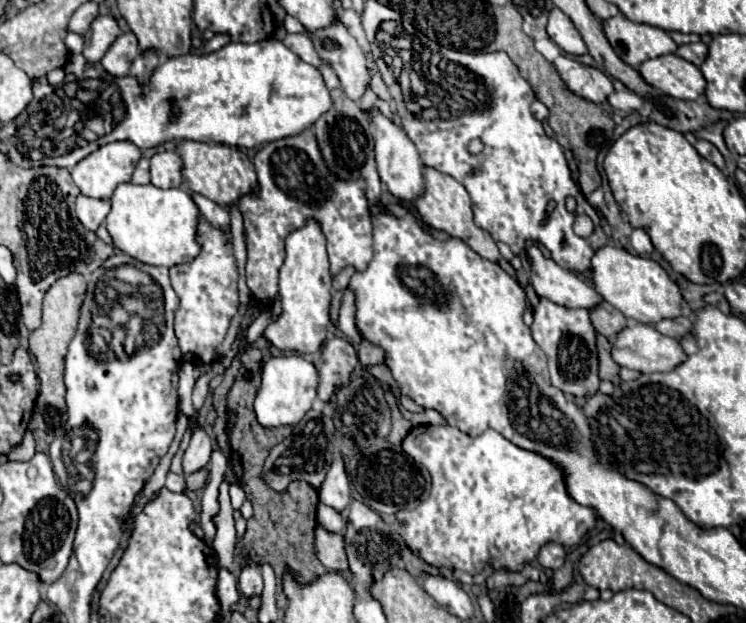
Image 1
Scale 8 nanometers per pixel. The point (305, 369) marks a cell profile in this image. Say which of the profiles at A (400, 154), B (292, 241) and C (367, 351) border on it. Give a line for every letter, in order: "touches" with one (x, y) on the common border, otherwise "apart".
A: apart
B: touches (297, 352)
C: apart

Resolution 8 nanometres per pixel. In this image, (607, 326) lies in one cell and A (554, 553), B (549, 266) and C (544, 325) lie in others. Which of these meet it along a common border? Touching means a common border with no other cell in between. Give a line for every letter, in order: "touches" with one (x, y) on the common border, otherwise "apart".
A: apart
B: touches (595, 304)
C: touches (590, 321)

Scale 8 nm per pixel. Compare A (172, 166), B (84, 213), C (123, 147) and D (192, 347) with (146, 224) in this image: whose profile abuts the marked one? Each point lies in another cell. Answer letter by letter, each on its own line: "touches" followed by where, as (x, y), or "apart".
A: touches (164, 188)
B: touches (109, 212)
C: touches (117, 186)
D: touches (198, 242)

